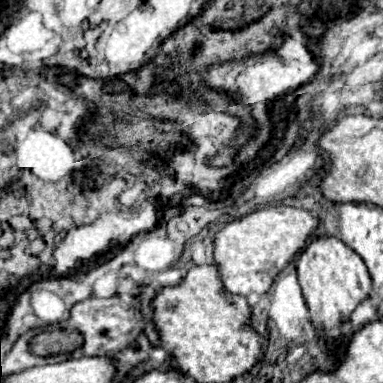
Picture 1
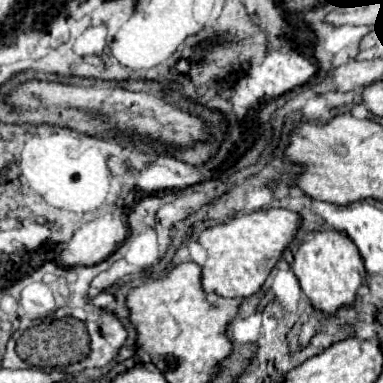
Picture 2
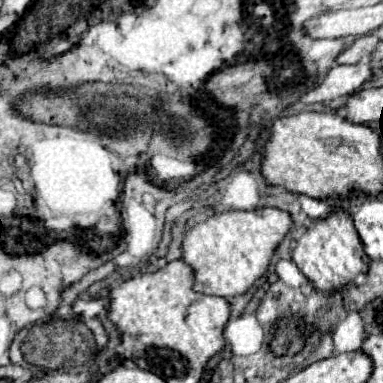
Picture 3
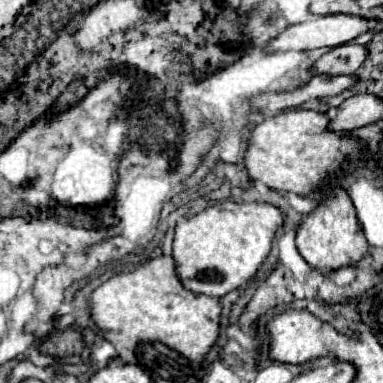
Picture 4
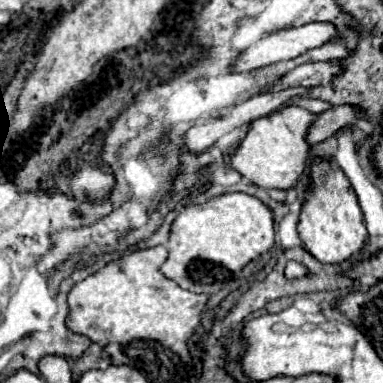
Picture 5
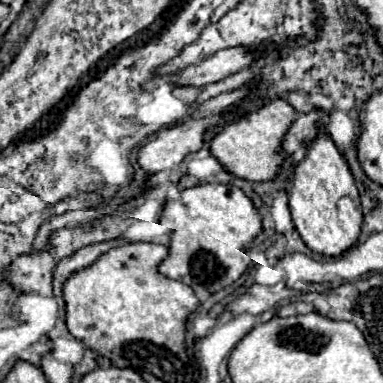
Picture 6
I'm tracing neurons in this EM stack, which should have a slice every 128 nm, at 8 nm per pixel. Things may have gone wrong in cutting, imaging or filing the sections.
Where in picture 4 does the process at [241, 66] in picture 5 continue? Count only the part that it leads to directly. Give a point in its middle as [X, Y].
[334, 30]

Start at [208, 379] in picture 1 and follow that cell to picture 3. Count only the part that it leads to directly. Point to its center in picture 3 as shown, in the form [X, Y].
[173, 332]

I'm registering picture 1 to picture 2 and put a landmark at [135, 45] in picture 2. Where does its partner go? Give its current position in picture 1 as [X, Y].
[129, 47]

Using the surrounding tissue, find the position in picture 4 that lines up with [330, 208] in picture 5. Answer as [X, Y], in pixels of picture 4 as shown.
[330, 208]

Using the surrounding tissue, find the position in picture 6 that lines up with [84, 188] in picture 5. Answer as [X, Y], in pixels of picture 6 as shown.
[76, 185]

